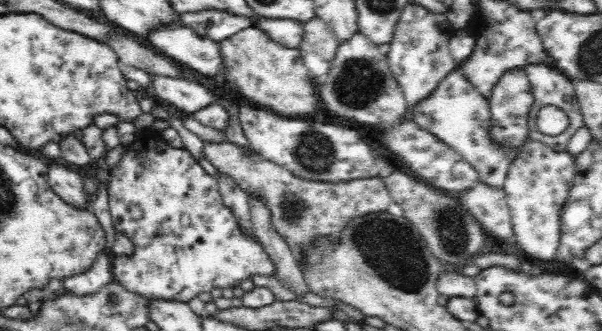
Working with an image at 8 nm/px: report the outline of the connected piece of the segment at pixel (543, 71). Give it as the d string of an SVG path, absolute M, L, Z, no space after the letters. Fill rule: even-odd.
M530 63L522 68L522 72L526 74L526 78L532 88L532 94L534 94L534 105L530 110L529 119L530 139L547 144L552 150L566 152L568 141L572 135L574 135L575 131L578 131L578 128L580 128L582 119L578 108L578 96L576 96L574 83L570 79L564 77L560 71L553 71L553 69L551 69L547 64ZM544 107L555 107L562 111L562 113L567 117L568 127L562 133L559 133L558 135L546 135L538 130L538 113L540 113Z

